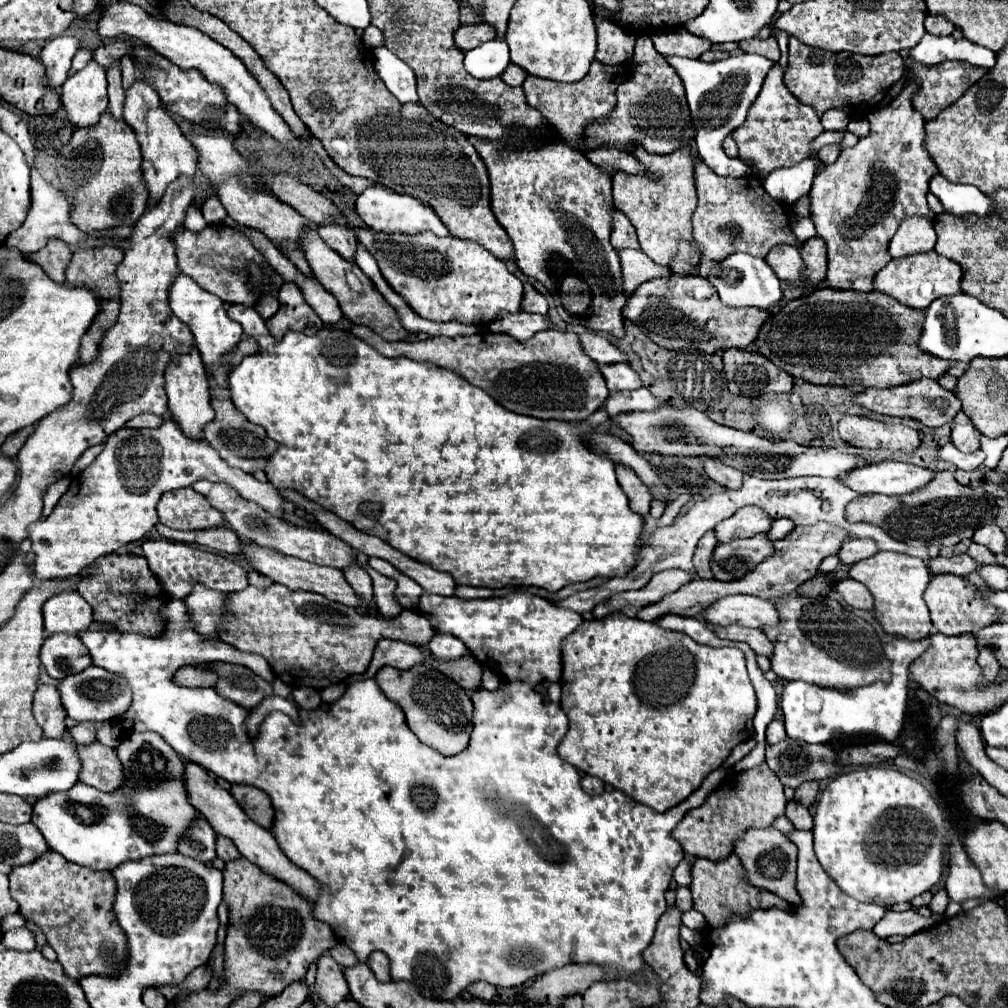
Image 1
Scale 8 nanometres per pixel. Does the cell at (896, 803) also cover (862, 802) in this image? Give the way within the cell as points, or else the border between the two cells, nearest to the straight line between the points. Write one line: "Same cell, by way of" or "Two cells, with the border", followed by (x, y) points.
Same cell, by way of (879, 798)

